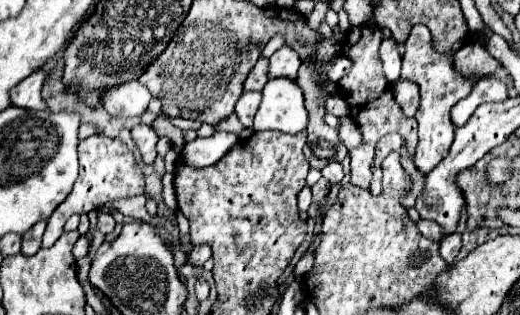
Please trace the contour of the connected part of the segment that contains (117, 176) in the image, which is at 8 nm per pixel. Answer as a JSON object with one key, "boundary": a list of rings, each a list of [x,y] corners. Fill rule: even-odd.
{"boundary":[[[94,134],[94,136],[90,136],[90,138],[80,142],[78,154],[80,154],[80,176],[74,182],[74,188],[68,194],[68,198],[48,218],[48,226],[46,226],[46,232],[44,232],[44,238],[42,238],[42,246],[44,248],[50,248],[60,238],[64,222],[72,214],[90,212],[90,210],[102,206],[108,200],[136,196],[136,194],[144,192],[144,174],[136,166],[132,152],[120,140],[112,140],[112,138]]]}

